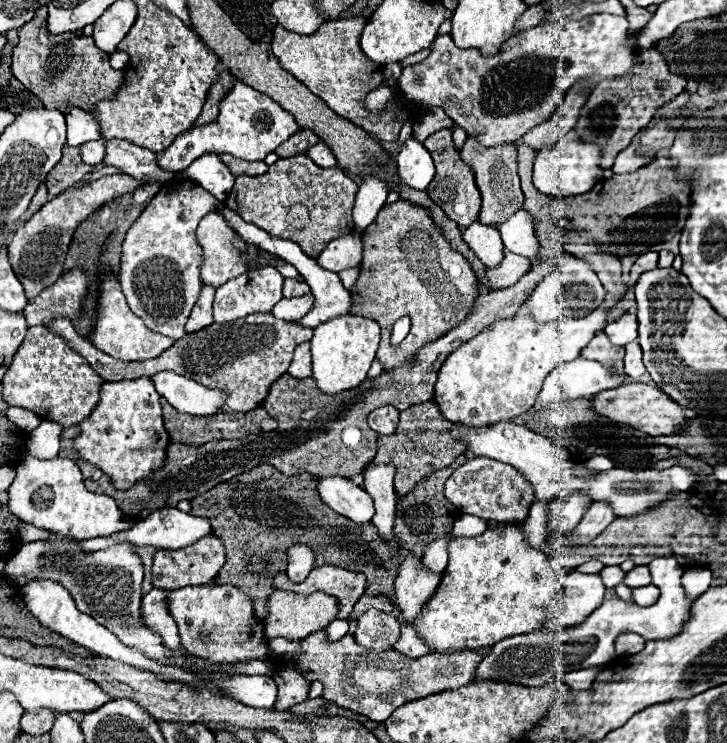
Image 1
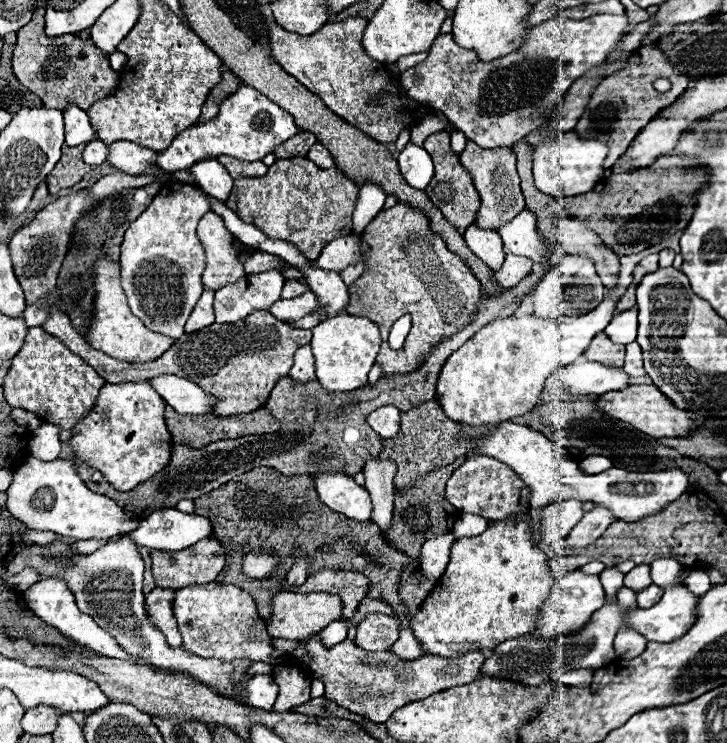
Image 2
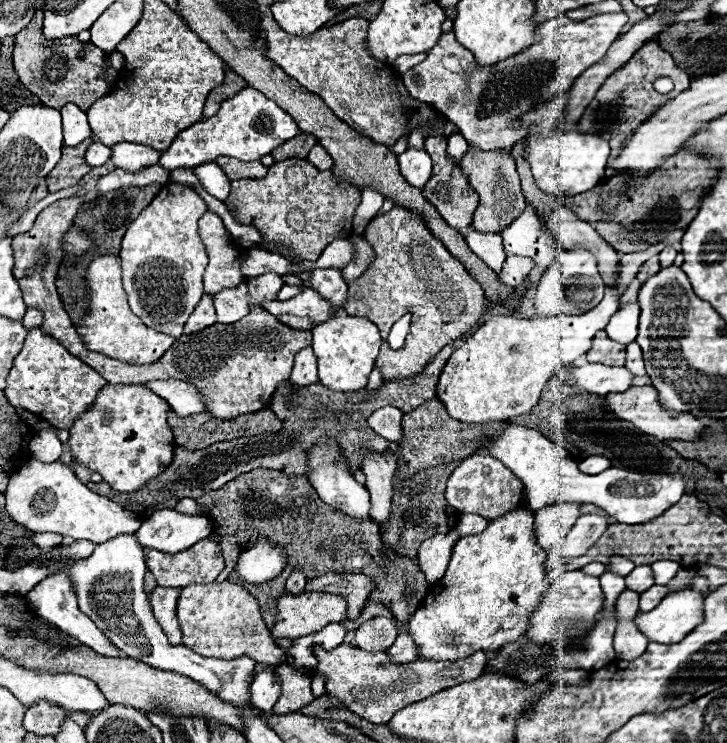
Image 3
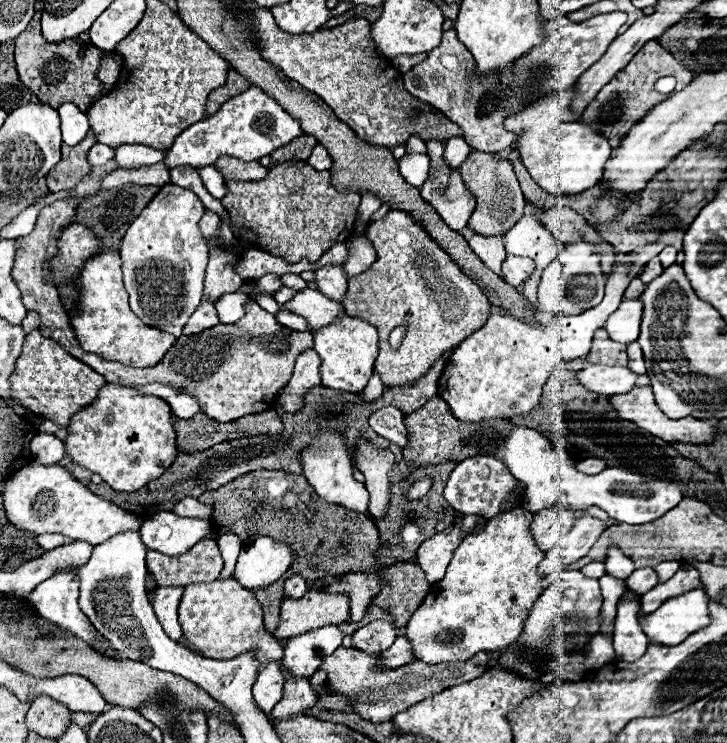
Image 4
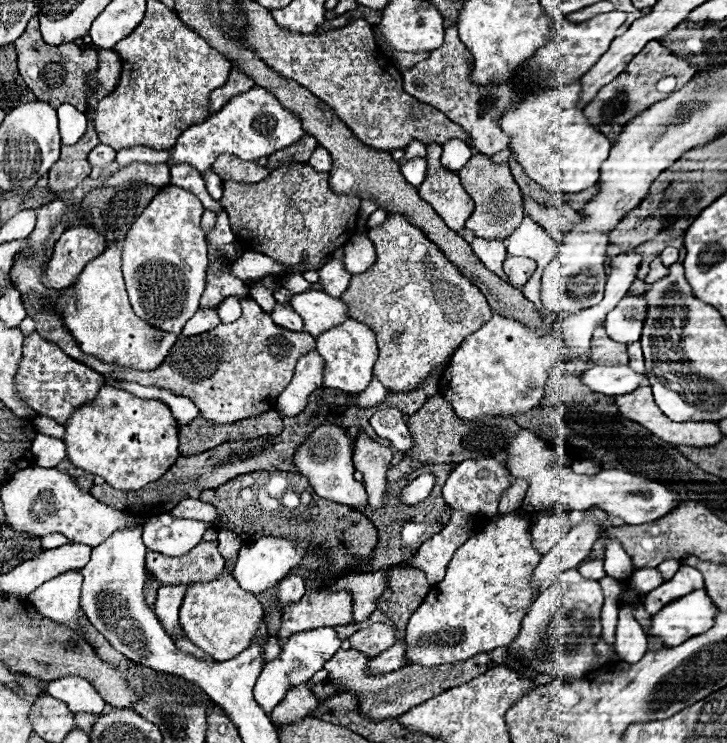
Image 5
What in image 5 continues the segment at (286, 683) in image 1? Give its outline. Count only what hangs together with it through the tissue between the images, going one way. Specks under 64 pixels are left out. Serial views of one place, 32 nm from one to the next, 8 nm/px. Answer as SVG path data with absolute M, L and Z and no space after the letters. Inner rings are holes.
M308 684L292 688L286 698L270 712L270 718L274 726L284 726L284 724L294 724L300 718L310 718L316 708L316 698L312 696Z

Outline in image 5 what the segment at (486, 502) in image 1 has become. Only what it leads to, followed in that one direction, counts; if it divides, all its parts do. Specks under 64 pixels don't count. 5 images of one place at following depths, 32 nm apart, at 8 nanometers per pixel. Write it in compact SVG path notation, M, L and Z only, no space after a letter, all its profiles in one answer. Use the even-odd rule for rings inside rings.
M480 458L480 460L464 460L460 462L452 474L448 476L448 482L442 488L442 498L448 506L468 510L470 514L484 514L484 516L496 516L498 514L498 498L500 494L512 484L512 476L496 458Z

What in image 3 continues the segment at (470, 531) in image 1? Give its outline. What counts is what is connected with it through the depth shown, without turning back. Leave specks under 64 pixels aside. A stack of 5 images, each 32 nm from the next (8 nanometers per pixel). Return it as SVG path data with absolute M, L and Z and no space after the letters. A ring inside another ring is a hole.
M464 514L458 522L458 532L462 536L472 536L472 534L480 534L486 526L488 526L488 520L480 518L478 514Z

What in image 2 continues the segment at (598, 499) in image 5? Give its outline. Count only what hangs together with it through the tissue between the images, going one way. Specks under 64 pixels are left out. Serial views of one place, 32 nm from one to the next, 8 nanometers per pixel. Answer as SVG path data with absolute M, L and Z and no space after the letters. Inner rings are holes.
M502 422L496 432L476 440L474 452L492 456L510 466L530 488L530 508L544 508L564 498L578 498L608 508L616 520L638 522L658 514L688 490L688 474L680 468L664 472L628 472L622 468L610 468L602 474L582 474L578 462L574 462L562 446L528 426L512 422Z

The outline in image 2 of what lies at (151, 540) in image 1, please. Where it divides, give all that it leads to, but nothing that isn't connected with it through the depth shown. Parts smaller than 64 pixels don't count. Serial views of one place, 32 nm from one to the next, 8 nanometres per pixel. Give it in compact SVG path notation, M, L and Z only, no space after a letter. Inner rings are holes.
M164 508L150 514L140 526L128 536L140 546L160 550L160 552L178 552L186 550L192 544L208 538L212 534L210 520L196 514L184 514L176 508ZM78 540L72 544L72 554L80 554L80 556L88 556L92 554L92 550L98 550L104 542L96 542L96 540Z

